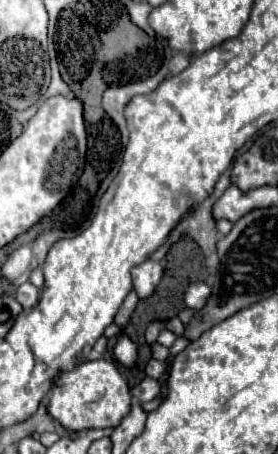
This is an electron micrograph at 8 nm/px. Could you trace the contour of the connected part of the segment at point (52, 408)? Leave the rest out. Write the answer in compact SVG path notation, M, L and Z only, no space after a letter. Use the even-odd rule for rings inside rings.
M98 359L80 363L72 371L58 375L50 391L48 413L68 431L104 429L120 425L120 421L130 413L130 403L132 403L130 389L126 379L120 375L118 367L112 361Z

